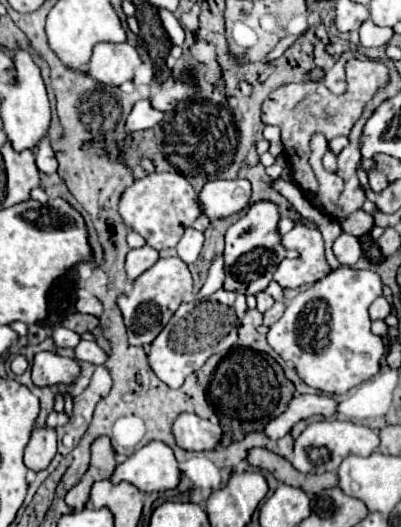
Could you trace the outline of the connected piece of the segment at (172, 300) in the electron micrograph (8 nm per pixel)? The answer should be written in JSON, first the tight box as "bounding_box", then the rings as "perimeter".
{"bounding_box":[117,258,195,346],"perimeter":[[[159,258],[147,272],[143,272],[135,282],[131,294],[119,296],[117,304],[123,312],[127,336],[133,346],[149,346],[153,338],[163,330],[163,326],[177,312],[181,302],[195,300],[193,278],[187,264],[181,258]]]}

